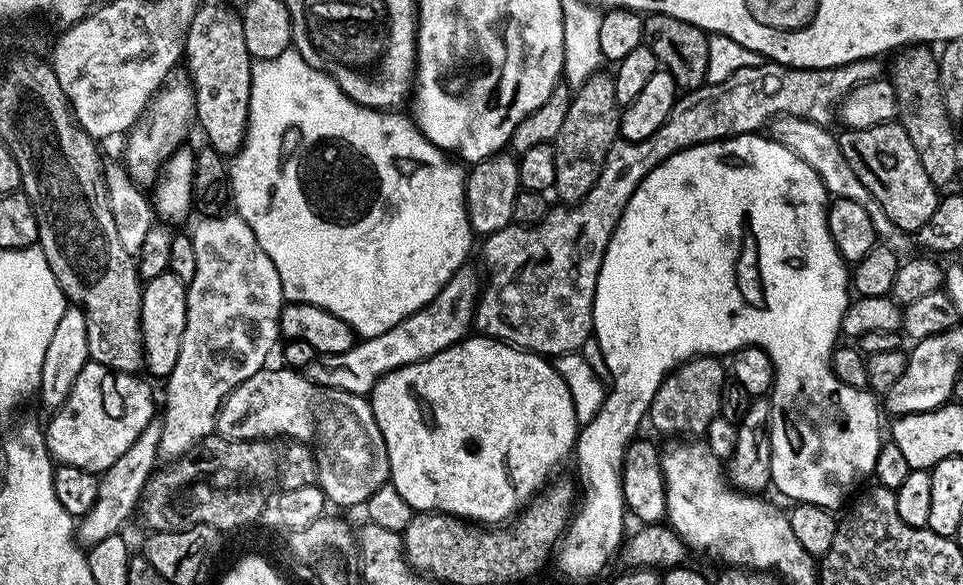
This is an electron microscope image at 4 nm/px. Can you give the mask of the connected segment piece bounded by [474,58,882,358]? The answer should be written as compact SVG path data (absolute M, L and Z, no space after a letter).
M869 58L867 60L846 62L833 68L789 68L787 64L761 62L757 68L743 68L734 74L730 74L730 78L726 78L717 84L706 82L701 88L685 91L670 110L670 118L666 118L666 122L662 122L662 126L658 126L658 130L654 130L654 134L650 134L650 138L642 138L642 142L630 142L629 140L618 138L612 143L612 149L606 154L606 162L602 166L602 174L598 174L598 182L590 190L590 194L586 194L577 204L559 206L560 208L553 207L548 211L546 218L542 222L538 222L529 228L523 228L520 224L510 223L502 230L483 237L484 268L488 271L488 281L485 284L483 281L482 291L479 293L476 301L475 331L485 338L491 338L502 344L513 344L515 348L522 348L525 352L535 352L537 356L545 358L563 358L567 352L580 352L583 349L583 344L587 340L589 343L590 337L593 335L592 311L594 310L596 283L598 282L598 274L602 270L602 262L604 261L604 255L608 249L612 232L616 228L616 223L622 218L622 214L626 210L634 190L638 190L638 186L646 178L646 174L650 174L650 170L654 170L666 158L670 158L687 148L693 148L699 144L708 144L712 140L726 140L730 136L750 136L759 133L761 129L771 124L777 116L797 116L798 118L806 118L814 124L831 125L833 123L831 120L834 120L834 117L837 115L840 103L844 101L846 94L850 94L850 90L854 90L859 84L864 83L865 80L881 79L880 63L879 59Z

